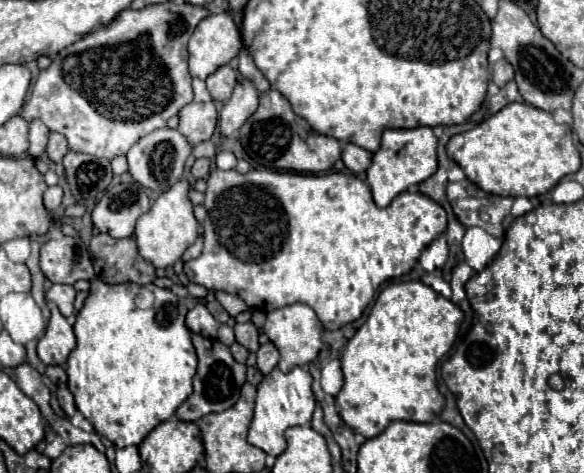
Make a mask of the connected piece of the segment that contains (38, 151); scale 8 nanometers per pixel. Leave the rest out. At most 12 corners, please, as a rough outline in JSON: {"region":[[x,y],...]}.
{"region":[[40,120],[30,122],[30,154],[38,160],[50,130]]}

